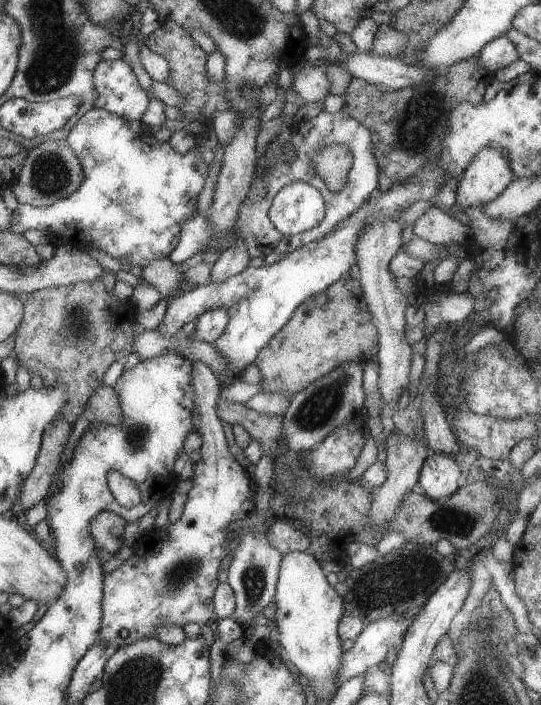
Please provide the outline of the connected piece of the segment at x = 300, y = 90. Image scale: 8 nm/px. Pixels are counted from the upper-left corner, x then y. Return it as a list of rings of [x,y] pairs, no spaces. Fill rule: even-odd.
[[[320,66],[306,67],[294,75],[292,88],[307,102],[322,102],[330,94],[331,82]]]

